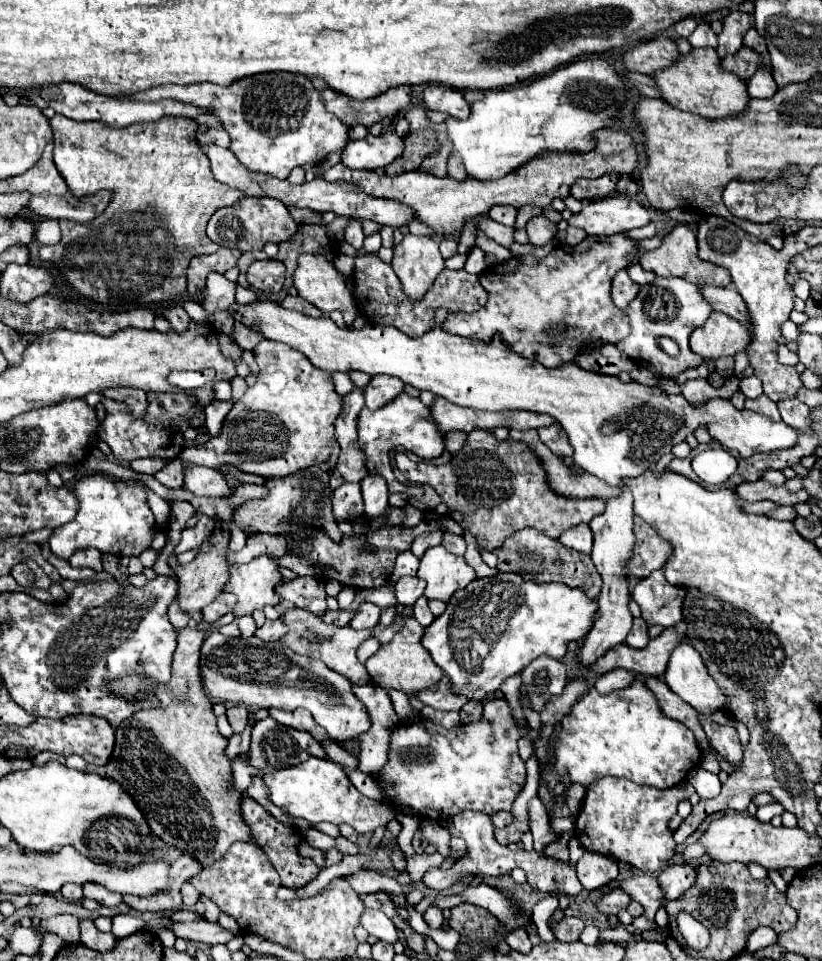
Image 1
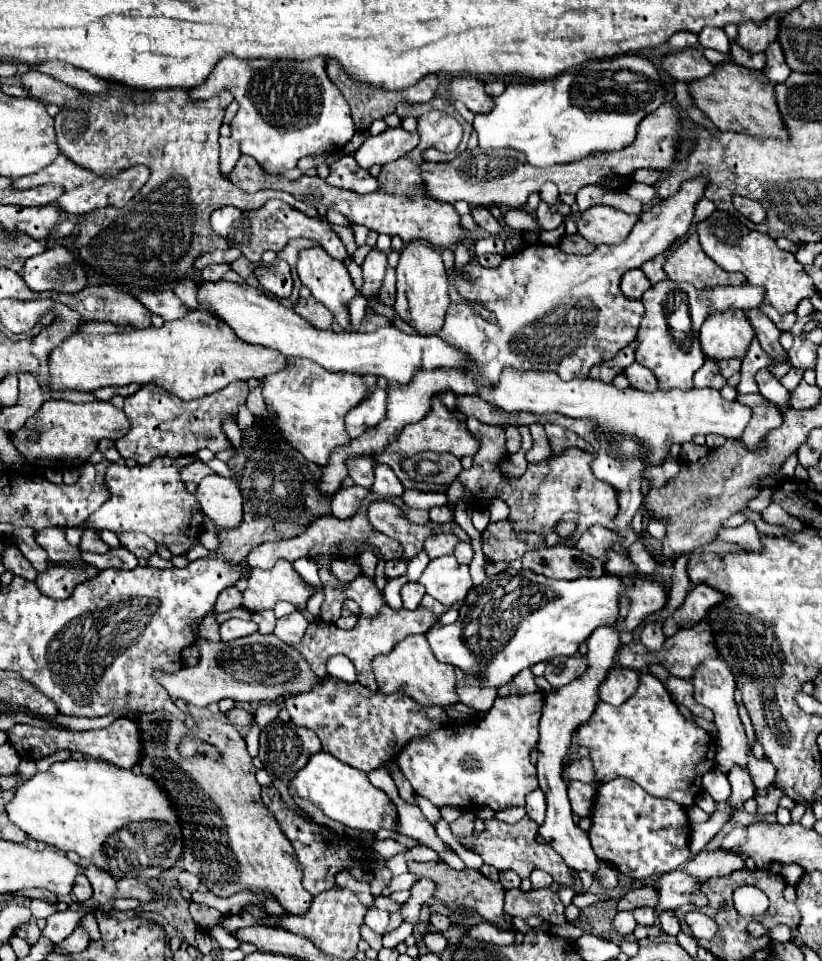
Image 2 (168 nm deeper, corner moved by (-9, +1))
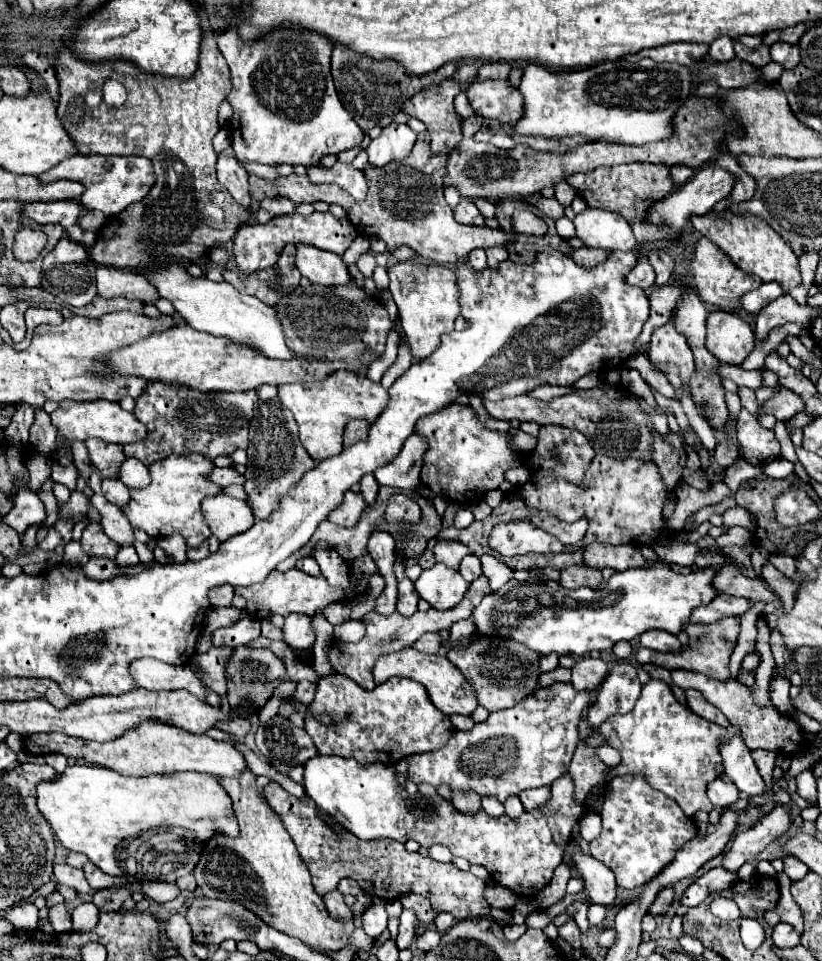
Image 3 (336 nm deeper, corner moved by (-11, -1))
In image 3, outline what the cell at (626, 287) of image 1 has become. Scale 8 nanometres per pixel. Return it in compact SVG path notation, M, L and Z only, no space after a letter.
M646 253L638 255L638 261L636 261L634 269L626 275L626 283L634 285L634 287L640 287L640 289L650 289L654 285L654 269L648 263Z

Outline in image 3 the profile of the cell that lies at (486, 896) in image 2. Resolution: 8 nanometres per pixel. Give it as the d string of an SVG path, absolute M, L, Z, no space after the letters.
M274 781L266 785L264 793L270 809L280 817L302 861L306 863L318 895L334 891L340 879L352 877L364 893L384 901L398 899L406 893L416 893L424 895L436 913L448 911L458 921L488 915L490 907L484 899L486 883L474 877L470 871L460 871L452 863L438 863L430 857L422 857L420 853L408 853L406 847L398 841L378 839L374 843L366 843L362 839L354 839L354 835L350 835L350 831L346 829L338 833L322 817L318 817L318 807L314 805L314 801L310 801L308 797L298 799Z

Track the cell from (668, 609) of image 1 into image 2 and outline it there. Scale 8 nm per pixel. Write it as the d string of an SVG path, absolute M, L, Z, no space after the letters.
M696 585L686 593L684 605L674 611L674 621L678 627L692 627L694 623L702 621L708 609L712 609L716 603L720 603L720 593L708 585Z

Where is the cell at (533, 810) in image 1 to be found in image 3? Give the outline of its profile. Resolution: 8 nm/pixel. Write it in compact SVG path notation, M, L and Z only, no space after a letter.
M538 787L538 789L526 789L520 791L520 801L526 811L534 811L538 805L546 803L550 799L550 787Z

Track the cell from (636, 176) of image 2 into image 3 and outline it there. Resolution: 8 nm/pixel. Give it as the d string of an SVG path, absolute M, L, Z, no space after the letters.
M674 165L672 167L672 177L674 177L674 183L676 185L686 183L692 175L694 175L694 169L692 167L686 167L686 165Z

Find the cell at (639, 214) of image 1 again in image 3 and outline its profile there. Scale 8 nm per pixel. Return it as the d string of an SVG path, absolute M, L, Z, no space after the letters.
M586 209L574 217L576 237L588 247L600 247L606 251L630 251L638 243L630 225L618 213L606 209Z

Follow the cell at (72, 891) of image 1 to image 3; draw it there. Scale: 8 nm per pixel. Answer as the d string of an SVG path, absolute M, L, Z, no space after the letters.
M54 865L54 879L60 885L76 889L80 895L88 895L90 893L90 885L88 885L82 869L74 869L70 865Z

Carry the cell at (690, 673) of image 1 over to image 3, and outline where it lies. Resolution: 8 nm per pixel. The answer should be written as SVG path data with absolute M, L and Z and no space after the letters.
M732 735L728 743L722 745L722 759L726 767L726 775L736 783L736 787L754 797L754 795L764 795L766 793L766 783L762 781L750 749L744 747L744 741L738 735Z

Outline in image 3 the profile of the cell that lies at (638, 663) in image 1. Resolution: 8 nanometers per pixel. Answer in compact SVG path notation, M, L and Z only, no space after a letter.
M726 617L726 619L720 619L716 623L710 623L710 625L704 625L704 623L698 623L698 625L688 625L686 627L686 633L688 633L688 647L682 647L682 651L678 653L658 653L658 651L652 651L652 649L644 649L640 647L636 651L636 661L640 665L646 665L646 663L652 663L652 665L660 665L660 667L666 667L666 669L686 669L686 671L698 671L698 673L704 673L712 679L718 679L718 681L726 681L730 677L730 667L728 667L728 661L730 661L730 655L732 655L732 649L736 645L736 637L740 633L740 623L736 617Z

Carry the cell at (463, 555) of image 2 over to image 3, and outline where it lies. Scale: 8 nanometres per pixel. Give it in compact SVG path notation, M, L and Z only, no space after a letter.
M466 555L466 559L464 559L462 565L460 565L460 573L462 573L462 577L464 577L468 583L472 583L472 581L482 573L478 557L476 557L476 555Z

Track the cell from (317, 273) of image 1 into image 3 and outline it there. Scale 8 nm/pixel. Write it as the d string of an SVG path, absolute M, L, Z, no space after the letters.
M296 245L296 267L312 283L344 285L350 281L342 257L338 257L336 253L322 251L314 245Z

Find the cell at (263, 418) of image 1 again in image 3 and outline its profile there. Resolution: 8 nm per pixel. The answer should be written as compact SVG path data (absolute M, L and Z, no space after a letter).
M334 371L324 381L316 383L280 385L278 397L294 413L300 425L300 441L316 461L334 457L338 451L342 451L342 433L346 421L366 419L368 423L374 423L388 405L388 391L380 383L374 383L368 377L352 371Z

